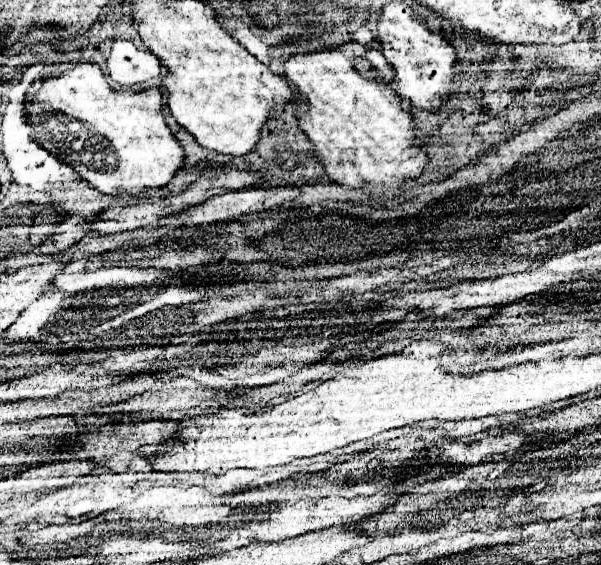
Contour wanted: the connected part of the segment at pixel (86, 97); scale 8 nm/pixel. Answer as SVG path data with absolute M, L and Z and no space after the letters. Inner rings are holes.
M86 62L86 64L74 64L72 70L66 70L60 76L54 76L54 80L42 80L42 84L36 84L38 92L34 96L32 102L24 102L28 116L34 116L34 120L28 124L36 126L36 116L44 116L44 114L66 114L70 118L76 118L80 122L88 122L88 132L78 134L74 138L50 138L52 142L48 144L48 152L54 154L58 160L64 160L66 164L70 164L74 168L74 172L78 172L92 188L96 188L102 194L140 194L148 188L160 188L166 186L174 172L184 164L184 150L180 148L180 144L176 142L176 138L172 136L168 124L162 118L162 104L142 104L142 100L162 100L162 94L158 88L146 88L140 92L134 92L134 96L130 96L130 92L120 92L120 90L112 90L100 70L100 66L96 62ZM44 106L62 106L62 110L54 110L48 112Z

